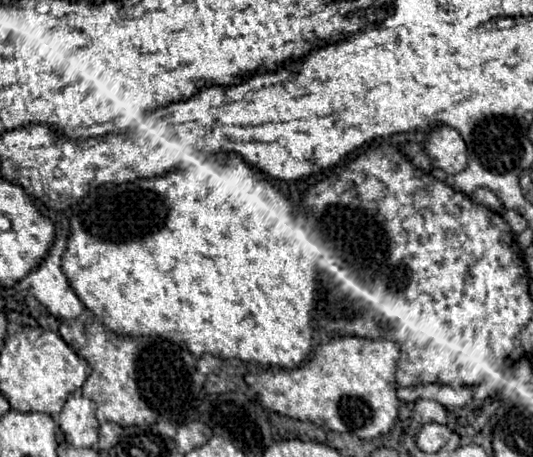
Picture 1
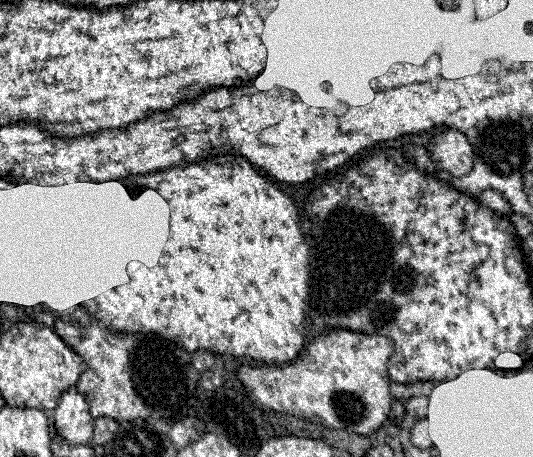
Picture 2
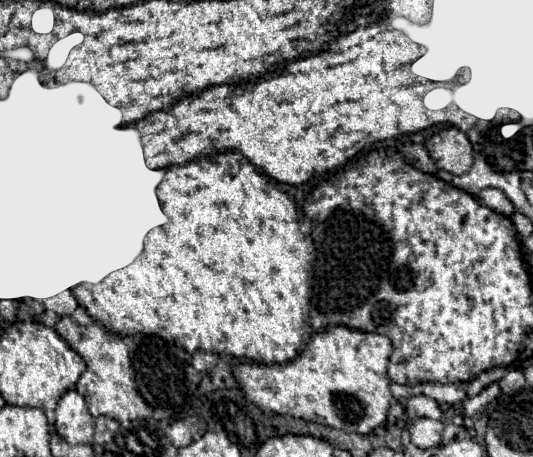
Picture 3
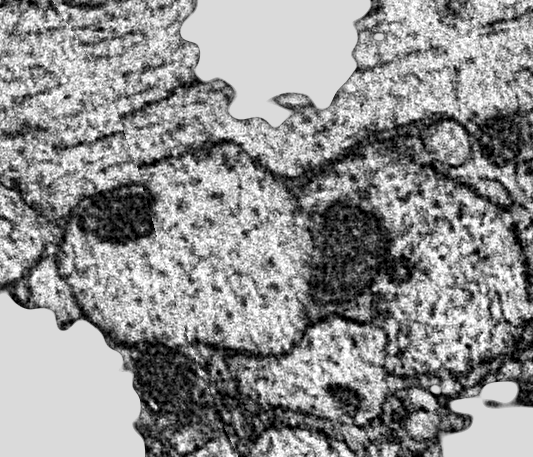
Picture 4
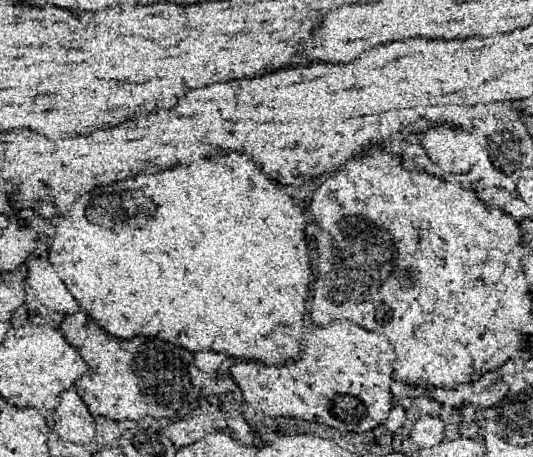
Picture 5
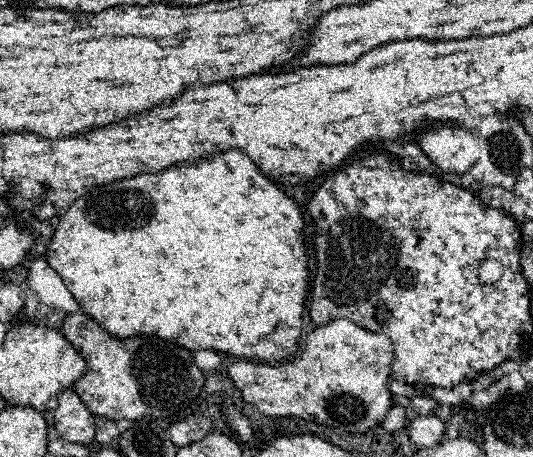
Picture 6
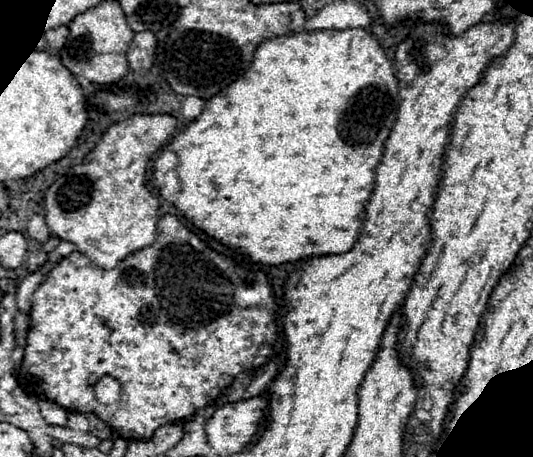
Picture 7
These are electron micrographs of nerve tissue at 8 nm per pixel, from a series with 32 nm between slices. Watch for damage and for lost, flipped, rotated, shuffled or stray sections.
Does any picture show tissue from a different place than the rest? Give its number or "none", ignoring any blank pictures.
none

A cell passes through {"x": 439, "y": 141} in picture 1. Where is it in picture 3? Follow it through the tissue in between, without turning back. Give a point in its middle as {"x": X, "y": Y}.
{"x": 451, "y": 149}

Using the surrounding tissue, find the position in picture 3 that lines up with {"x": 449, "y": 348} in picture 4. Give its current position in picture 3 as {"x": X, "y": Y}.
{"x": 453, "y": 356}

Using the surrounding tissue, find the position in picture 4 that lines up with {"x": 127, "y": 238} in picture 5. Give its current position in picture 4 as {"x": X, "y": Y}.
{"x": 131, "y": 246}

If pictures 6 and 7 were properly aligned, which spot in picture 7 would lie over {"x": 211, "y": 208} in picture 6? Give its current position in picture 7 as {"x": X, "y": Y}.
{"x": 314, "y": 194}

